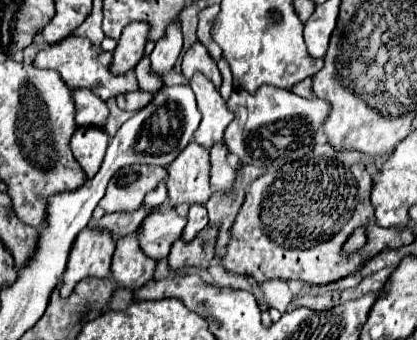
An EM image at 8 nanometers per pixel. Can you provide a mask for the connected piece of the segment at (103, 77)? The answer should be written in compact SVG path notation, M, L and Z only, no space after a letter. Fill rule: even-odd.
M70 35L66 39L62 39L60 43L56 45L50 45L48 49L42 49L38 51L38 55L34 57L34 65L38 69L54 69L60 73L62 81L70 87L70 89L90 89L94 91L100 99L110 99L110 97L116 97L116 95L122 95L122 93L130 93L130 91L138 91L138 81L136 81L136 75L134 75L134 69L130 69L126 75L112 75L108 73L108 63L110 63L112 55L106 53L104 49L92 45L90 41L86 41L84 37L76 37L76 35Z

